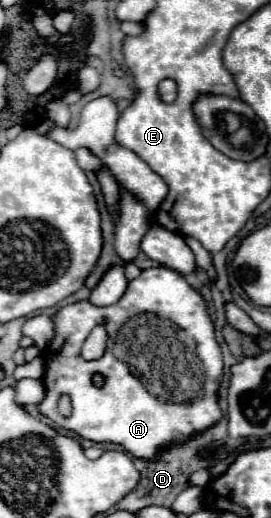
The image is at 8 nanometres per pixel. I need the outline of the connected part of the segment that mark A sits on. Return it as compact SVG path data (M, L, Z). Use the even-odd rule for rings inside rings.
M168 267L146 269L140 277L128 281L128 289L118 299L118 303L110 307L96 307L90 301L78 301L60 307L52 321L56 325L56 333L44 351L46 369L42 383L46 397L38 405L38 411L58 423L58 427L94 443L112 441L140 459L156 459L164 445L180 443L192 433L208 429L222 417L222 411L216 403L218 385L224 375L222 351L214 339L214 325L202 297L186 283L180 273ZM96 325L104 325L110 335L108 351L102 359L86 363L80 357L80 349ZM96 373L102 375L102 385L94 385L92 379ZM60 395L68 395L72 401L72 415L66 419L58 413Z

